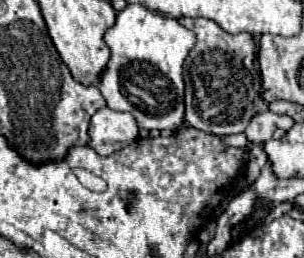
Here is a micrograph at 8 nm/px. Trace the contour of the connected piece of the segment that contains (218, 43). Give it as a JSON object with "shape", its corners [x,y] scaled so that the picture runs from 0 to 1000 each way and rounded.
{"shape":[[[595,66],[648,159],[622,198],[602,298],[609,298],[609,477],[701,523],[799,516],[826,453],[852,430],[859,322],[839,283],[839,159],[819,128],[753,136],[707,81],[674,66]]]}

